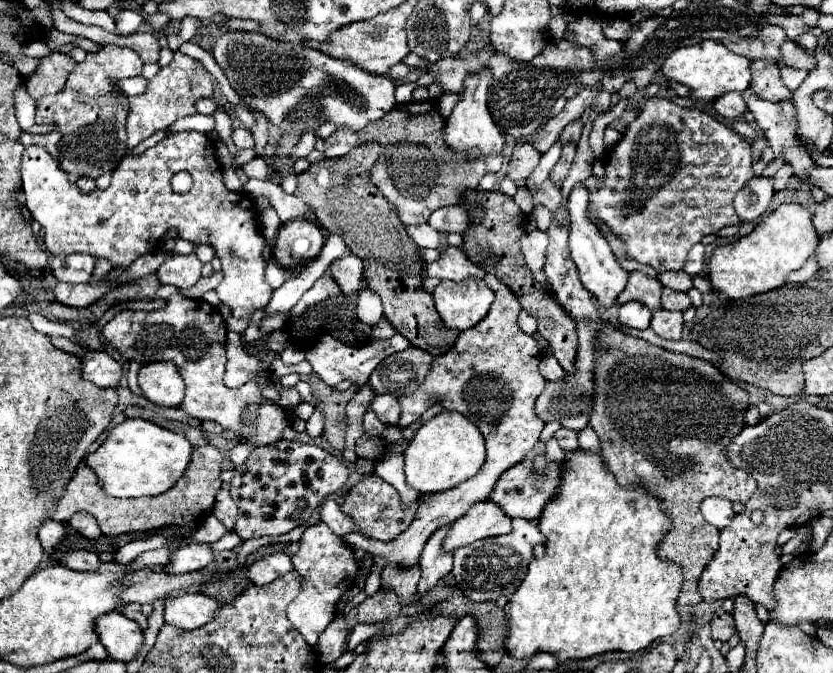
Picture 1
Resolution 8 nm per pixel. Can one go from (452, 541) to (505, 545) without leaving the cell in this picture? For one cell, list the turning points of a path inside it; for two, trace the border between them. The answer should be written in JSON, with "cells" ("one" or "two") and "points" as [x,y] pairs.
{"cells":"two","points":[[452,553],[455,553],[459,548],[462,548],[463,546],[468,546],[469,544],[476,542],[477,540],[508,534],[512,530],[512,519]]}

